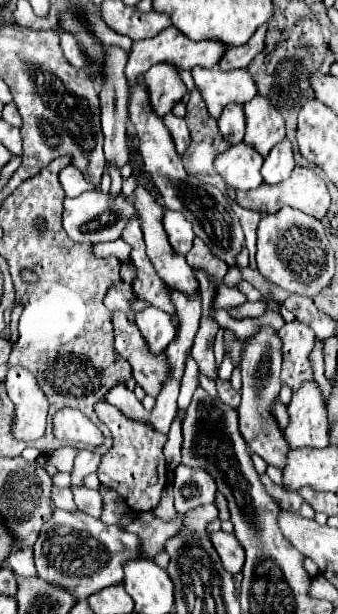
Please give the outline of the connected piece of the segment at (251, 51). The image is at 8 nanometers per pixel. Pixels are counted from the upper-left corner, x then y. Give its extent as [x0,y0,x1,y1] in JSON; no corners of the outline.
[219,26,267,70]

